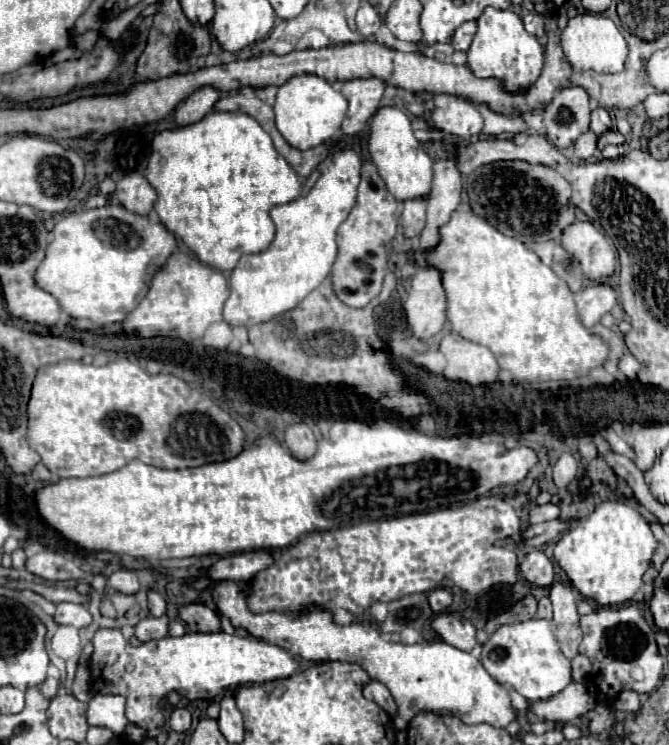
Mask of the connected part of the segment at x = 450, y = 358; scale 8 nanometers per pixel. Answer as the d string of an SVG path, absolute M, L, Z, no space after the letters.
M449 333L443 337L439 351L447 359L447 367L443 371L447 379L465 381L469 385L497 381L497 359L487 347L467 341L457 333Z

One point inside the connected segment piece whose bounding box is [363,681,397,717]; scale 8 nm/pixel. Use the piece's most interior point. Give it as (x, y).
(377, 692)

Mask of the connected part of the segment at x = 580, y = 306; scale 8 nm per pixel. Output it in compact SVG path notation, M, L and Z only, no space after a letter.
M599 283L593 287L585 287L581 293L577 293L575 303L581 323L585 327L593 327L601 321L605 313L609 313L615 307L617 293L609 285Z

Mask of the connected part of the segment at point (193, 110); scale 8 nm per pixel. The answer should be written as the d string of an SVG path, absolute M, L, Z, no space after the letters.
M201 87L201 89L197 89L175 111L177 125L197 123L199 119L203 119L203 115L207 115L213 109L213 105L215 105L215 101L219 97L221 97L221 93L215 87Z

